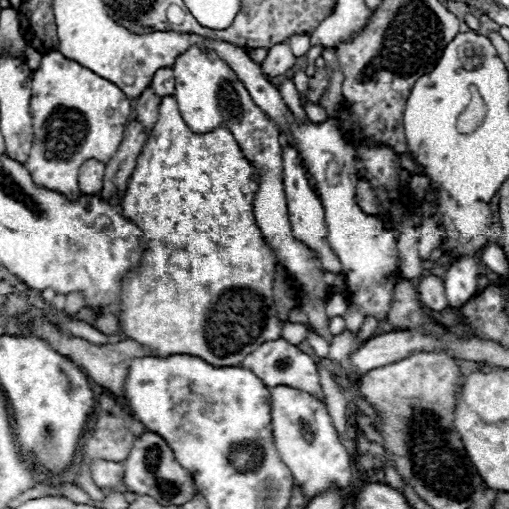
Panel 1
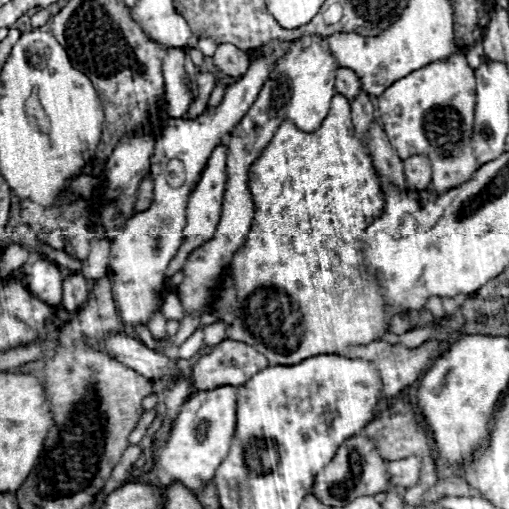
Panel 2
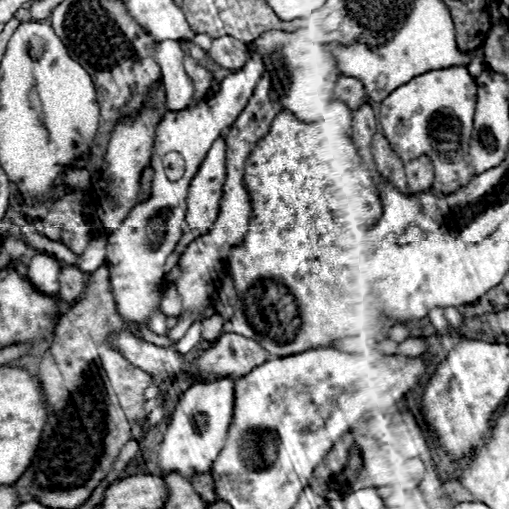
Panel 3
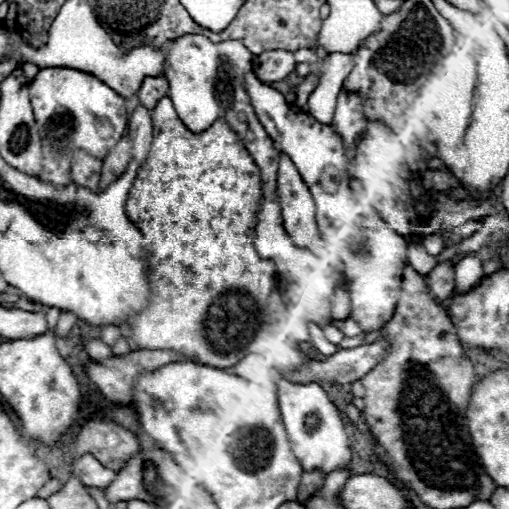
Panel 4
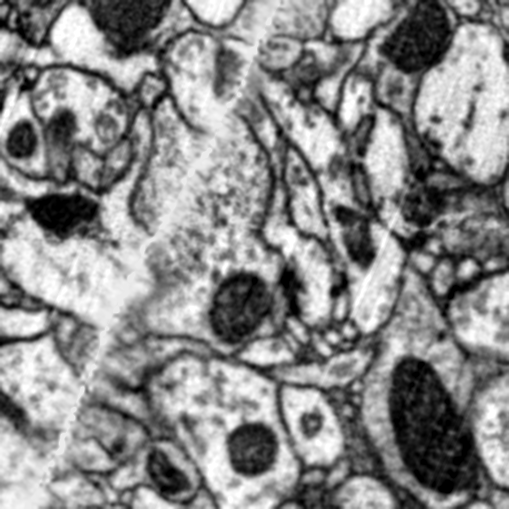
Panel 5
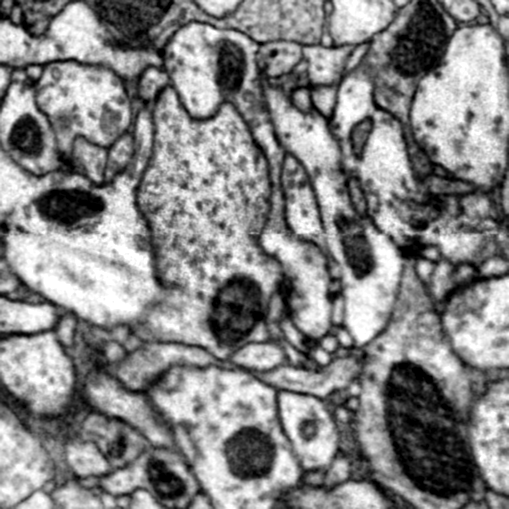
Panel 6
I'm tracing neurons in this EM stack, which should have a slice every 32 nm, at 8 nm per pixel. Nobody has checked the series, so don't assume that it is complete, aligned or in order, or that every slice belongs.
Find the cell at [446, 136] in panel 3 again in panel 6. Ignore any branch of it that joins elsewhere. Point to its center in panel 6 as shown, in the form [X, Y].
[87, 101]

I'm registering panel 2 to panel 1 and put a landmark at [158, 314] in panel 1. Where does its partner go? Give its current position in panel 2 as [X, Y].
[350, 314]

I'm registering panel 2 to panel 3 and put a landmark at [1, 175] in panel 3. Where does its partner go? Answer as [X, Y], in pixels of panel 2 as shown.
[2, 182]

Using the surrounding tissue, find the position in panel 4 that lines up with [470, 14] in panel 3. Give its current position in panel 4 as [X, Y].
[35, 13]

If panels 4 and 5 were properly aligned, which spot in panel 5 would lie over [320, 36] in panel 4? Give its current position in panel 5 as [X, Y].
[327, 24]

